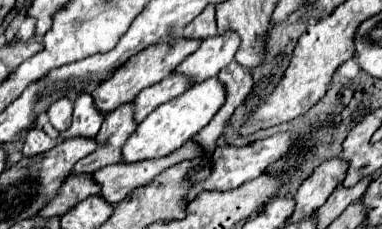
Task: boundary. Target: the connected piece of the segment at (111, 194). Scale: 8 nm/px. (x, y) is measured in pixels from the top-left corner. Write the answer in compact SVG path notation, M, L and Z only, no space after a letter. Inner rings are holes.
M188 140L182 148L174 150L172 154L156 160L142 160L136 164L112 164L104 166L94 172L94 182L100 186L100 196L106 198L106 202L118 204L126 194L130 194L134 188L148 184L156 174L162 170L182 162L202 156L202 146L196 146L192 140Z

